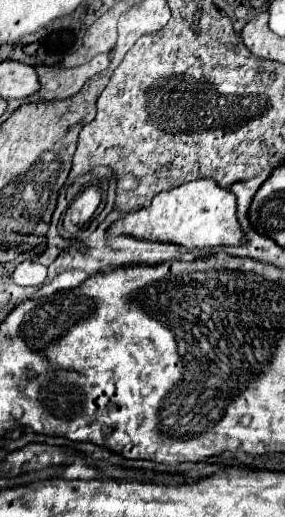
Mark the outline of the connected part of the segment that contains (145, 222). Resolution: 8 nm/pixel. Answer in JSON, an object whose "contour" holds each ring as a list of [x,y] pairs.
{"contour":[[[198,179],[176,189],[158,193],[148,207],[128,213],[108,227],[110,235],[128,235],[144,241],[174,243],[188,251],[216,247],[216,245],[240,245],[242,231],[236,219],[236,197],[218,187],[212,179]]]}

